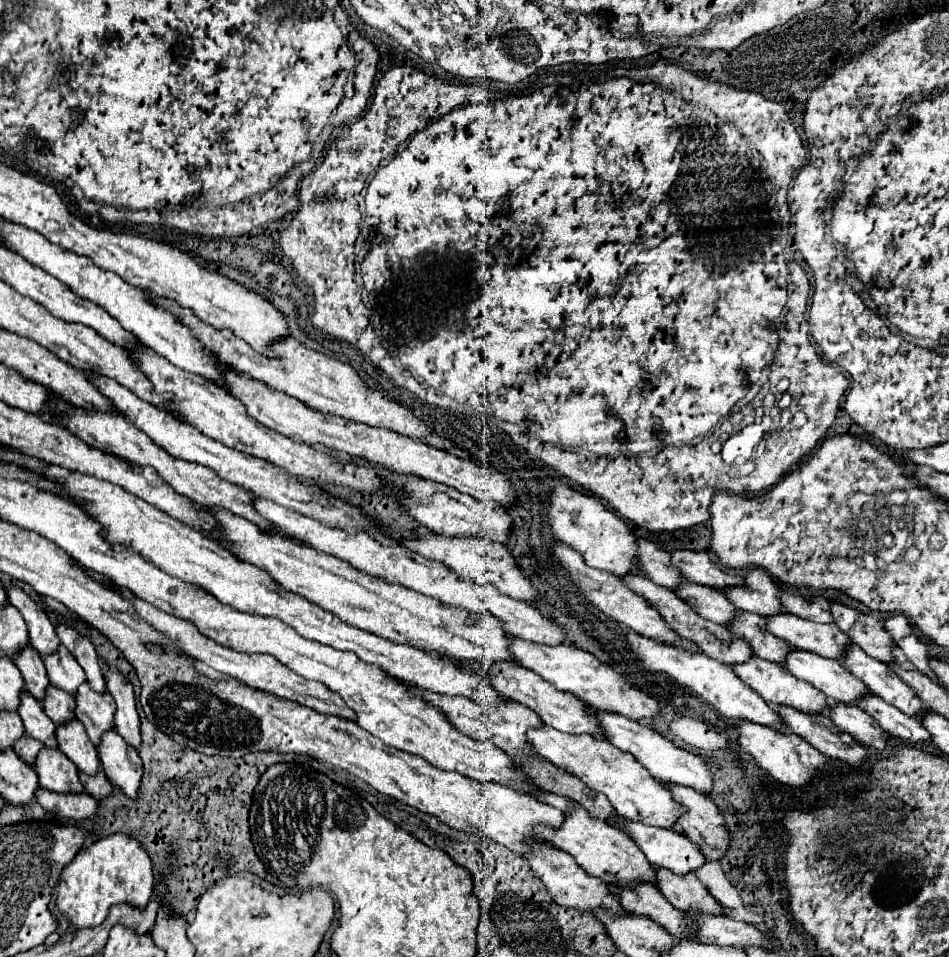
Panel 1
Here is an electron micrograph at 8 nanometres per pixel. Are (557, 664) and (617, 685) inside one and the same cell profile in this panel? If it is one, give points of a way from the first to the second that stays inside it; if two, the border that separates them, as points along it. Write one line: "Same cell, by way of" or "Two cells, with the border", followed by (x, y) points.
Same cell, by way of (578, 666)

